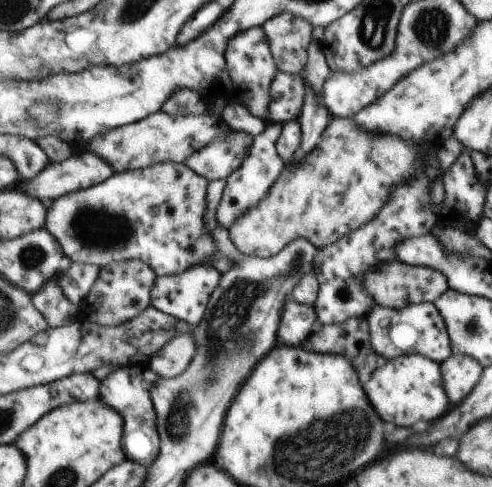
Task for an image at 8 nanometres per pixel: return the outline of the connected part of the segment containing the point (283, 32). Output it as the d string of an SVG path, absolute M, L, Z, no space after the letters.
M282 13L273 17L266 29L270 52L278 71L300 75L308 60L314 26L300 16Z

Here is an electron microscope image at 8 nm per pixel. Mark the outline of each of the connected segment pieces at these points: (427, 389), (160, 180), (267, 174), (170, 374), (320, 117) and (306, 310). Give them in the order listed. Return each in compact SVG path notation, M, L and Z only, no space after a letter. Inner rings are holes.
M419 354L384 361L363 387L378 416L384 422L400 427L431 425L448 413L451 407L443 387L440 365Z
M160 162L144 170L114 173L102 185L64 194L62 198L46 204L49 213L45 229L59 240L69 262L96 264L103 268L116 261L137 259L148 264L156 277L180 274L192 266L210 263L221 256L218 243L204 224L208 183L191 167L173 162Z
M268 122L265 129L254 137L254 144L251 146L251 150L242 164L242 168L235 170L230 177L226 178L226 186L219 205L216 208L215 215L216 220L224 228L230 228L252 206L259 204L260 200L268 194L272 184L283 173L286 163L280 158L276 150L276 142L280 138L282 125L280 122Z
M192 331L174 337L159 353L148 360L152 372L156 372L160 379L171 379L180 376L190 366L196 354L196 340Z
M303 80L306 87L305 101L297 121L302 128L302 142L300 148L294 152L289 164L296 166L302 158L306 158L308 153L316 146L320 140L322 132L328 128L328 123L332 118L330 112L322 102L322 92L314 92L306 80Z
M296 300L284 302L282 320L278 326L278 339L282 345L297 347L313 333L312 327L318 321L314 306L303 305Z

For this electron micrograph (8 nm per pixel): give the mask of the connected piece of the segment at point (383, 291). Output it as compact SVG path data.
M400 261L384 262L376 267L376 270L370 270L364 274L364 290L368 290L370 298L376 302L376 305L388 308L404 308L412 304L422 302L434 302L445 290L448 290L446 276L440 274L439 270L432 268L408 266L408 263Z

